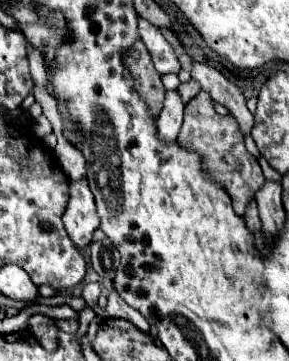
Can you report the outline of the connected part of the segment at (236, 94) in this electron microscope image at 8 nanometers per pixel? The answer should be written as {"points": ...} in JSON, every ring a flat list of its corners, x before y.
{"points":[[202,62,192,64,192,78,200,82,202,90,206,90,212,96,212,100,228,106,230,114,238,120,242,134,248,134,252,130,254,118,246,108,246,98,234,82,230,82,220,70]]}

